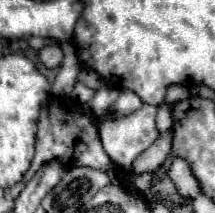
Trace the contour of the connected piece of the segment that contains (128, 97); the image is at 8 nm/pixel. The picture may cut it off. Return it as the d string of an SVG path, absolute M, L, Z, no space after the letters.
M122 91L120 97L116 99L116 103L110 107L110 117L120 117L120 115L128 115L134 113L136 109L142 107L140 97L136 97L136 93L132 91Z

